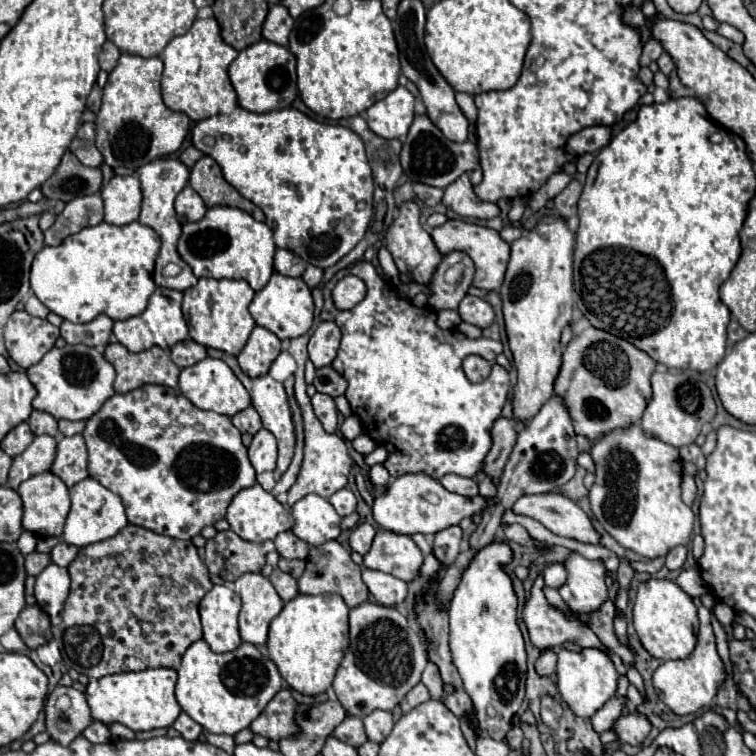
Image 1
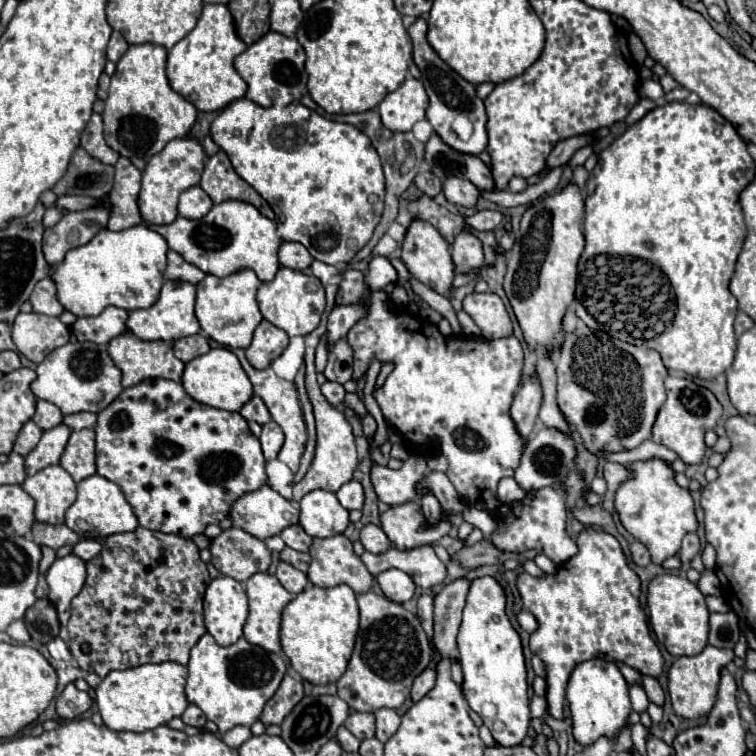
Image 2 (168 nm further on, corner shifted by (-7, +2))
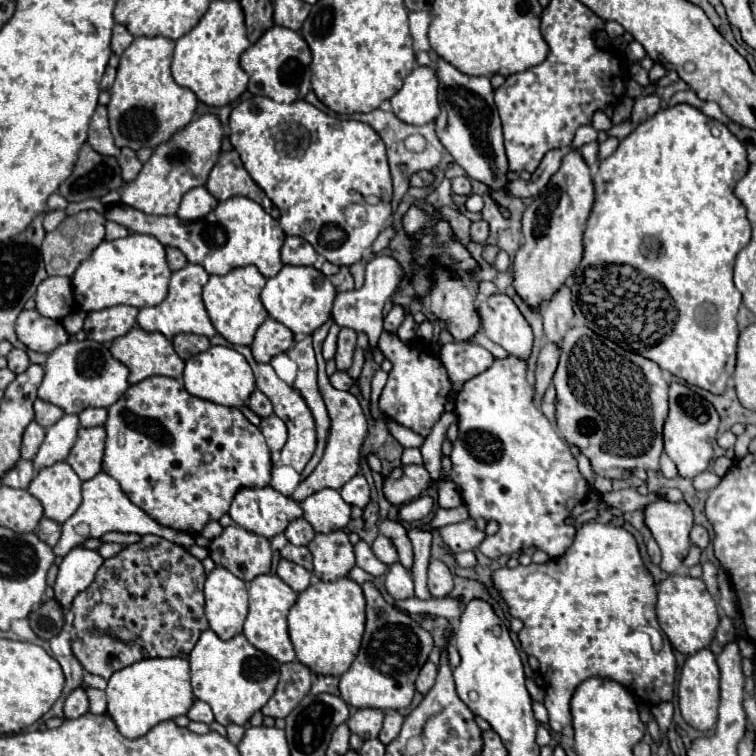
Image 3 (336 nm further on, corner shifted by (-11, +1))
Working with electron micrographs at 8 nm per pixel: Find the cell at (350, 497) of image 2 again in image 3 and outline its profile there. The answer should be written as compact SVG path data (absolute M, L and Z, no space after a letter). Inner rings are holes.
M356 475L352 477L342 489L340 489L340 495L342 499L348 503L348 505L356 505L356 507L366 507L368 501L370 501L370 489L368 489L368 483L364 479L364 475Z

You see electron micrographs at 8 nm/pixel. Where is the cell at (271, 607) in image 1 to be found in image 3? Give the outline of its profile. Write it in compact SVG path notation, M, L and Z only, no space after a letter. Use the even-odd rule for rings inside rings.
M272 573L266 575L258 575L256 579L250 581L248 585L248 593L250 593L250 613L246 617L244 623L244 635L246 639L260 651L264 651L266 655L274 657L280 663L290 663L296 659L296 653L292 649L290 637L288 637L288 627L286 627L286 617L290 607L296 601L296 593L278 577Z

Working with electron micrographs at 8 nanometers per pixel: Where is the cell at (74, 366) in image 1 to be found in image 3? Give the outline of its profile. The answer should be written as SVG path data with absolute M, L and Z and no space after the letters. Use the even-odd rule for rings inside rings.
M68 341L56 347L44 365L44 379L38 387L38 397L58 405L64 413L80 413L88 407L110 407L128 389L128 369L116 361L110 351L96 341Z

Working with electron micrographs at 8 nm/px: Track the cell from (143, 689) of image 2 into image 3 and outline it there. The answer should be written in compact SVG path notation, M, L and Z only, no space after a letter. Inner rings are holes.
M182 657L170 659L142 659L116 671L108 679L106 687L108 715L114 719L118 731L128 739L138 739L146 735L152 727L162 721L186 715L194 703L190 687L190 667Z

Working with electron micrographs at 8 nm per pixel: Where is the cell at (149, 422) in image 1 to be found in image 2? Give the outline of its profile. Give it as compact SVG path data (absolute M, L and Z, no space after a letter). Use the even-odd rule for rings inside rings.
M142 380L140 384L136 384L132 388L124 388L122 394L108 408L104 408L98 414L98 422L96 422L96 474L104 476L120 486L128 504L134 508L134 514L136 514L142 528L164 532L164 534L176 534L182 538L192 538L196 534L202 534L208 524L218 524L220 520L228 518L232 504L242 494L258 490L268 480L268 476L264 472L264 456L262 456L260 440L250 432L250 428L248 428L246 420L240 416L240 412L228 412L228 410L204 406L204 404L196 402L194 398L190 398L186 394L186 390L182 388L182 384L172 382L172 380Z

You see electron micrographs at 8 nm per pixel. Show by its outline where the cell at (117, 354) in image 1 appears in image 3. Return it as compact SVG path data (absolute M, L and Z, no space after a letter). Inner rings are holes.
M134 327L126 335L112 341L110 353L114 355L114 359L118 359L120 363L124 363L130 369L130 377L128 377L130 385L140 383L152 375L166 375L172 379L182 379L184 361L176 355L172 341L168 341L162 333L146 333L140 327Z

